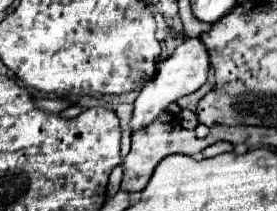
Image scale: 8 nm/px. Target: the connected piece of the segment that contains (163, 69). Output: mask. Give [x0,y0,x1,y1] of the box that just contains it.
[131,38,209,130]

